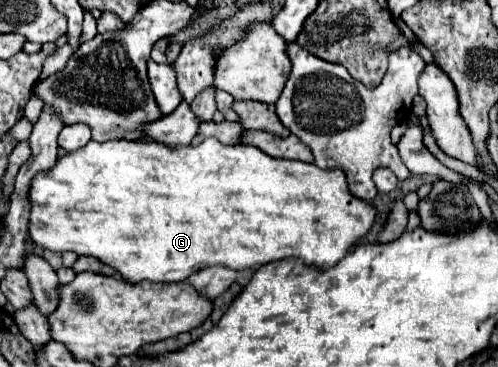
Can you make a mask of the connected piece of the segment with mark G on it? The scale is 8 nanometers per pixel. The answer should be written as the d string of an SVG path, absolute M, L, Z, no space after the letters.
M215 138L203 140L199 146L177 146L177 148L167 148L159 142L141 142L141 140L109 140L109 142L95 142L91 140L87 146L75 152L67 152L63 158L57 160L57 166L51 170L37 174L37 178L31 182L31 218L29 218L29 234L35 244L49 248L53 252L65 252L71 250L79 256L95 256L101 262L113 266L125 280L129 282L141 282L141 280L151 280L151 282L183 282L197 270L209 268L209 266L225 266L231 270L249 270L263 266L267 262L283 260L283 258L301 258L307 266L315 266L317 270L329 270L333 268L339 260L343 260L349 250L355 246L355 242L365 236L375 220L377 220L377 208L371 202L365 202L357 196L351 194L347 176L343 170L323 170L315 164L309 162L299 162L299 160L281 160L281 158L271 158L265 152L261 152L255 146L247 144L233 144L225 146L217 142Z

